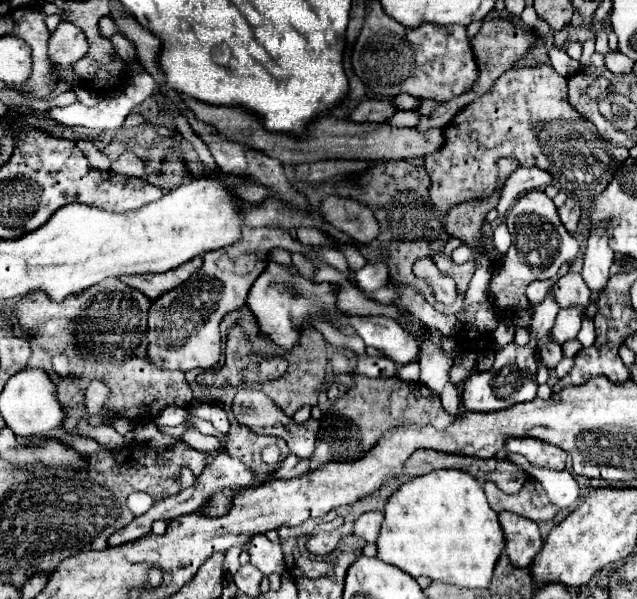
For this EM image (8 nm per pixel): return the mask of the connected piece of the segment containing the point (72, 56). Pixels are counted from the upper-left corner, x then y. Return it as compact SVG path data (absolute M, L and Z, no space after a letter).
M60 22L48 42L48 58L52 58L52 64L68 68L76 64L86 52L88 42L84 32L70 22Z

